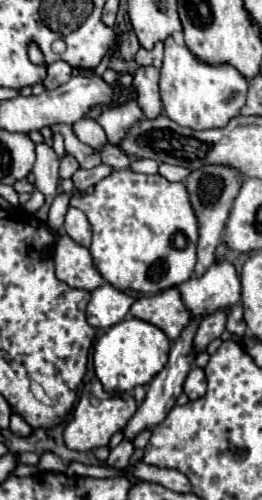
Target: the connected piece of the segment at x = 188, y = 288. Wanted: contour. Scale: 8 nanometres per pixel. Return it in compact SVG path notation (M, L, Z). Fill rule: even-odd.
M220 259L218 263L214 263L200 279L192 277L190 281L182 283L180 293L182 293L184 305L188 307L188 311L192 315L212 315L214 311L226 307L226 309L230 309L226 329L234 335L240 335L240 337L246 333L246 323L242 317L242 301L240 301L240 279L236 275L234 265L228 259Z

